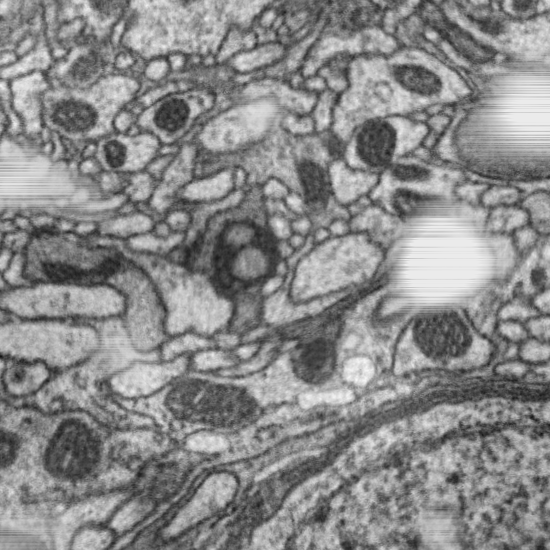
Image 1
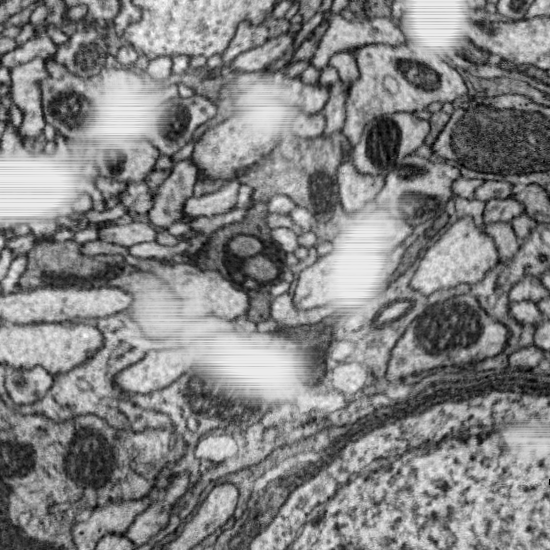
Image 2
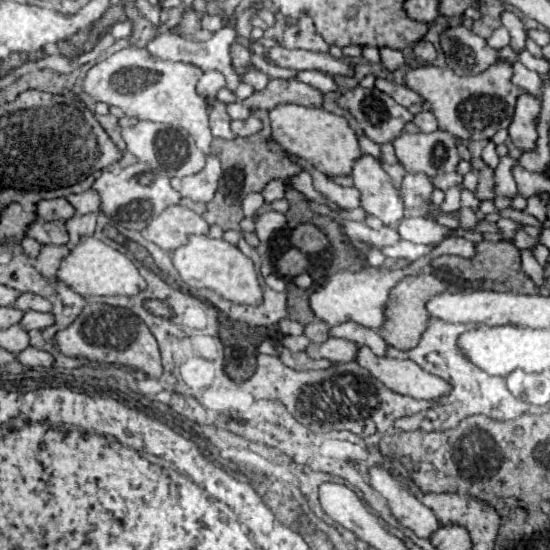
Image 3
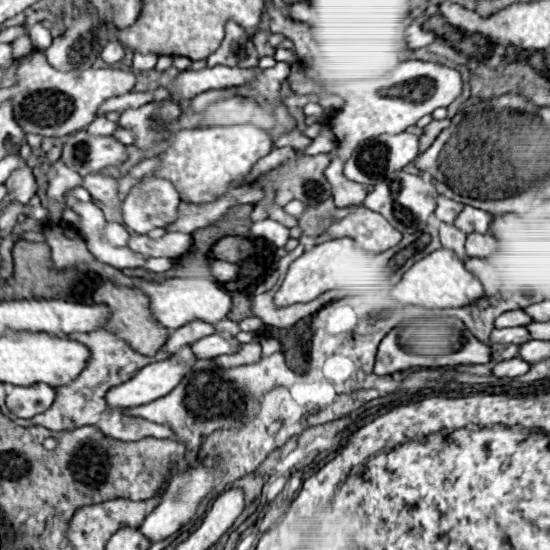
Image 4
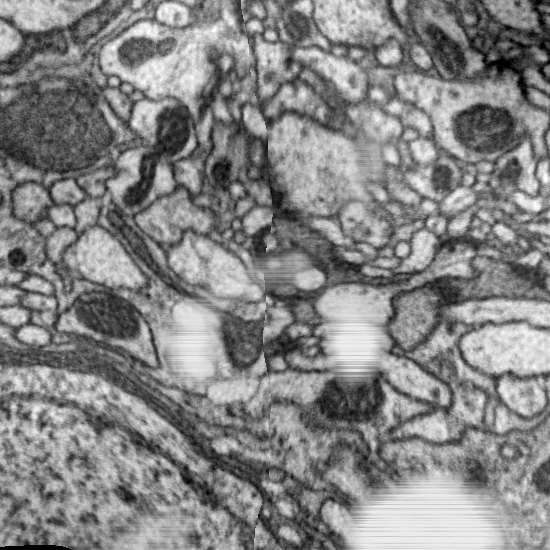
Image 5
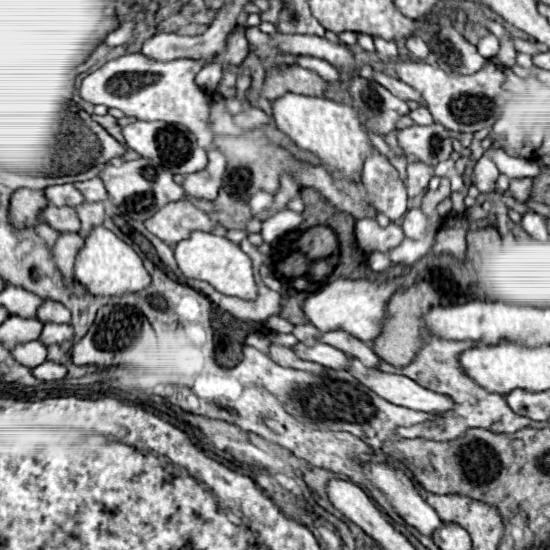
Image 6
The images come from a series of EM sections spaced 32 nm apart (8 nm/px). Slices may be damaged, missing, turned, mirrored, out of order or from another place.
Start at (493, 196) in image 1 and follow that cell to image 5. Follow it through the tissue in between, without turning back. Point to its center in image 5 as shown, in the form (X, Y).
(67, 192)

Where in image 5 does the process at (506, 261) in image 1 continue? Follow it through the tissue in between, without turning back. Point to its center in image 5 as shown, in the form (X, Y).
(55, 244)

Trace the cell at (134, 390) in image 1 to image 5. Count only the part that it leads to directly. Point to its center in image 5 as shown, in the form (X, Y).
(405, 375)

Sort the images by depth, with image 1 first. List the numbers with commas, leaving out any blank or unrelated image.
1, 2, 3, 6, 4, 5

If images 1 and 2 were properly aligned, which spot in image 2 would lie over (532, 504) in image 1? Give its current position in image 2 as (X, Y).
(519, 517)

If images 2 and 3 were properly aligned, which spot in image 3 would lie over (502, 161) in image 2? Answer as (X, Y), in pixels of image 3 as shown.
(43, 175)

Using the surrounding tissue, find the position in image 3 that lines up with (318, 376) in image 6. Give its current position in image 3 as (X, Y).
(331, 373)

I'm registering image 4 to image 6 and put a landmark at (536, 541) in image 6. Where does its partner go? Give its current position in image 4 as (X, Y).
(37, 544)

